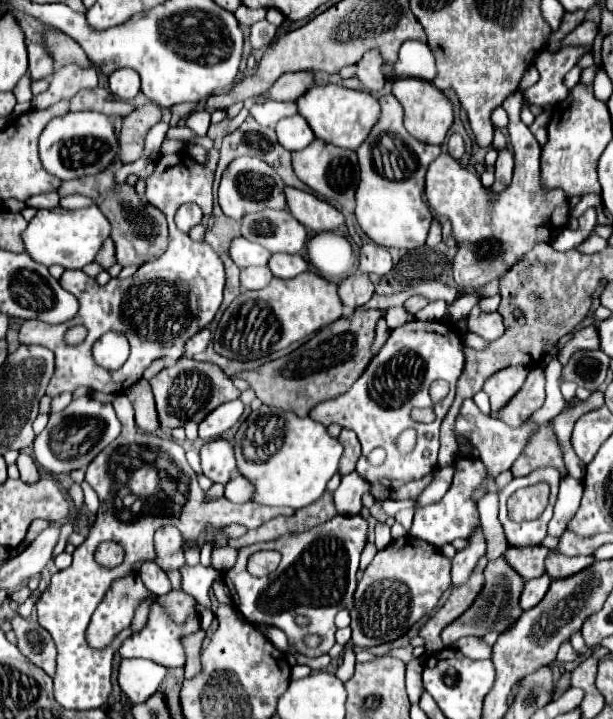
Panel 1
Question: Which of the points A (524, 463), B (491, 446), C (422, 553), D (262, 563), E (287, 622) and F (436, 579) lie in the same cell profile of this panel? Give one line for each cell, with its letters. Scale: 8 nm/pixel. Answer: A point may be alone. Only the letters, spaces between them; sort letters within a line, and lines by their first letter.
A
B
C F
D
E

